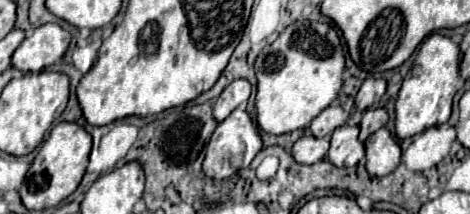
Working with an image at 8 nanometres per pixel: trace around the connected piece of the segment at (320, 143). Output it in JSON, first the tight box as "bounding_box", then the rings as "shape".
{"bounding_box":[292,136,330,164],"shape":[[[302,136],[294,146],[292,146],[292,156],[296,162],[302,164],[314,164],[326,158],[330,148],[330,138],[314,138],[314,136]]]}

